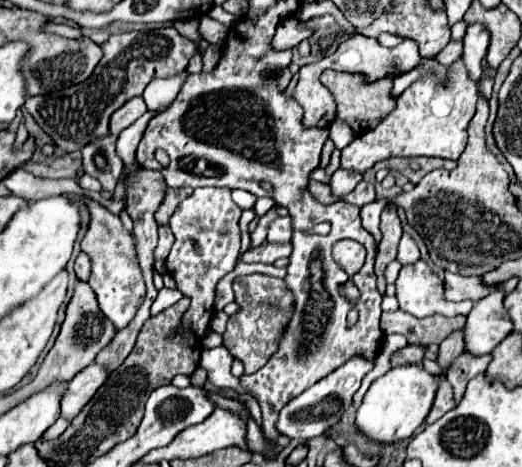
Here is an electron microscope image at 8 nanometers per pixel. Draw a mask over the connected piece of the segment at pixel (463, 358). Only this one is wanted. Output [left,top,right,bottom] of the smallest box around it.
[447,352,491,402]

